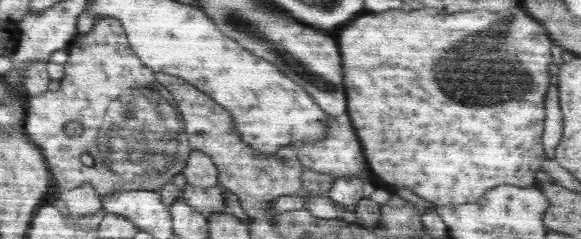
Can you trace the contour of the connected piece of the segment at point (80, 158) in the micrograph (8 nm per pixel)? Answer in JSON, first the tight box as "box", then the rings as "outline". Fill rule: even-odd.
{"box":[22,16,192,200],"outline":[[[113,16],[102,17],[88,34],[75,35],[66,50],[69,55],[63,65],[65,73],[60,80],[60,90],[47,92],[50,98],[29,96],[22,129],[49,161],[56,191],[72,191],[82,184],[92,184],[101,200],[104,195],[116,195],[117,192],[158,191],[164,184],[172,182],[192,152],[185,121],[171,94],[128,46],[120,20]],[[68,122],[82,124],[82,134],[68,136],[64,132]]]}

